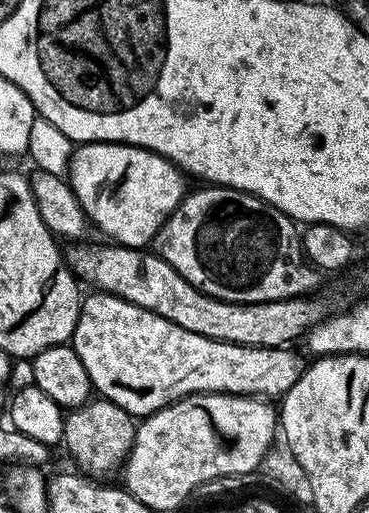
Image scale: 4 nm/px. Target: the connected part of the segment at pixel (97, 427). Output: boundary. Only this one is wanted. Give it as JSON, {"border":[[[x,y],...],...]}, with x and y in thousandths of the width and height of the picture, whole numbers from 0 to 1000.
{"border":[[[247,778],[201,791],[173,811],[173,848],[165,865],[179,867],[209,912],[247,934],[287,934],[295,922],[317,924],[341,904],[341,889],[358,879],[366,815],[336,793],[285,778]]]}

